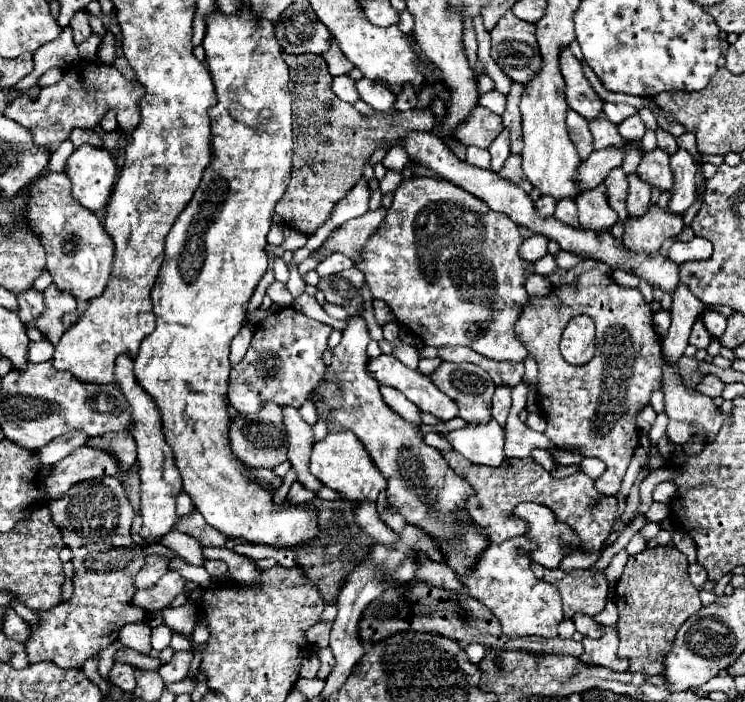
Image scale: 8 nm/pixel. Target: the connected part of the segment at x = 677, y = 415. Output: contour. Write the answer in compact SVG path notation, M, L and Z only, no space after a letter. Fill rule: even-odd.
M665 362L663 366L663 394L665 394L665 414L669 416L667 436L671 442L689 442L691 438L701 438L705 442L715 440L723 420L729 414L719 414L719 408L713 404L709 396L703 396L697 390L687 390L681 382L679 368L671 362Z

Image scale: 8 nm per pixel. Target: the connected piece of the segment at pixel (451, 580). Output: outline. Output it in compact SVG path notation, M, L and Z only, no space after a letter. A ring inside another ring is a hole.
M419 556L419 570L417 578L421 578L425 584L441 588L441 590L463 590L463 584L457 580L455 572L443 564L443 562L431 562L425 556Z

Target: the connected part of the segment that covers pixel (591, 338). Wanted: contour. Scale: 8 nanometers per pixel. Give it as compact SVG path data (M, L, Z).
M575 316L569 320L563 340L561 354L569 364L587 364L595 354L595 324L589 316Z

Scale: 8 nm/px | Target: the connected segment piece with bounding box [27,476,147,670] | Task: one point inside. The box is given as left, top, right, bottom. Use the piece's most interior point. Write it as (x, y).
(95, 517)

